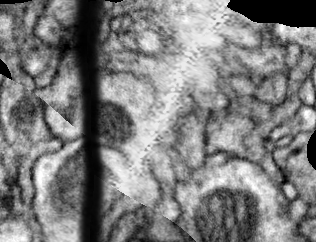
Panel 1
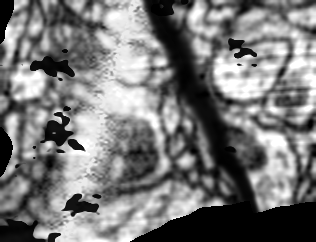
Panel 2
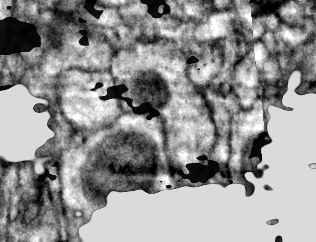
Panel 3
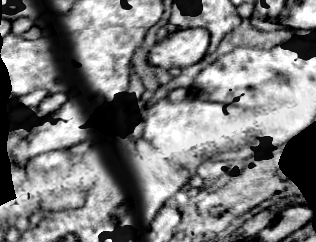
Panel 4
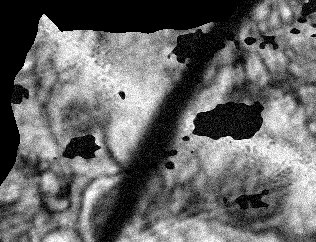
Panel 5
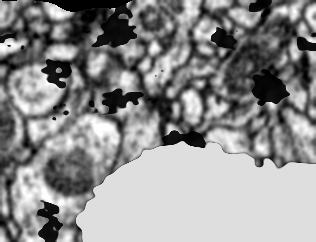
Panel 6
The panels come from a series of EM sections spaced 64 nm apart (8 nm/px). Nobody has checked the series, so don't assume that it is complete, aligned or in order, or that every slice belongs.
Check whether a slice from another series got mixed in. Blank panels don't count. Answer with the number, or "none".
4

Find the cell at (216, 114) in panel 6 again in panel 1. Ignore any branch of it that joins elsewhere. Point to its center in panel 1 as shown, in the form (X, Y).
(229, 134)

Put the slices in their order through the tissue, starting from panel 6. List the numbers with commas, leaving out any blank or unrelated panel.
6, 2, 3, 1, 5

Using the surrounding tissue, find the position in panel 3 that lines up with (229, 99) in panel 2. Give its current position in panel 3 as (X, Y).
(103, 118)

